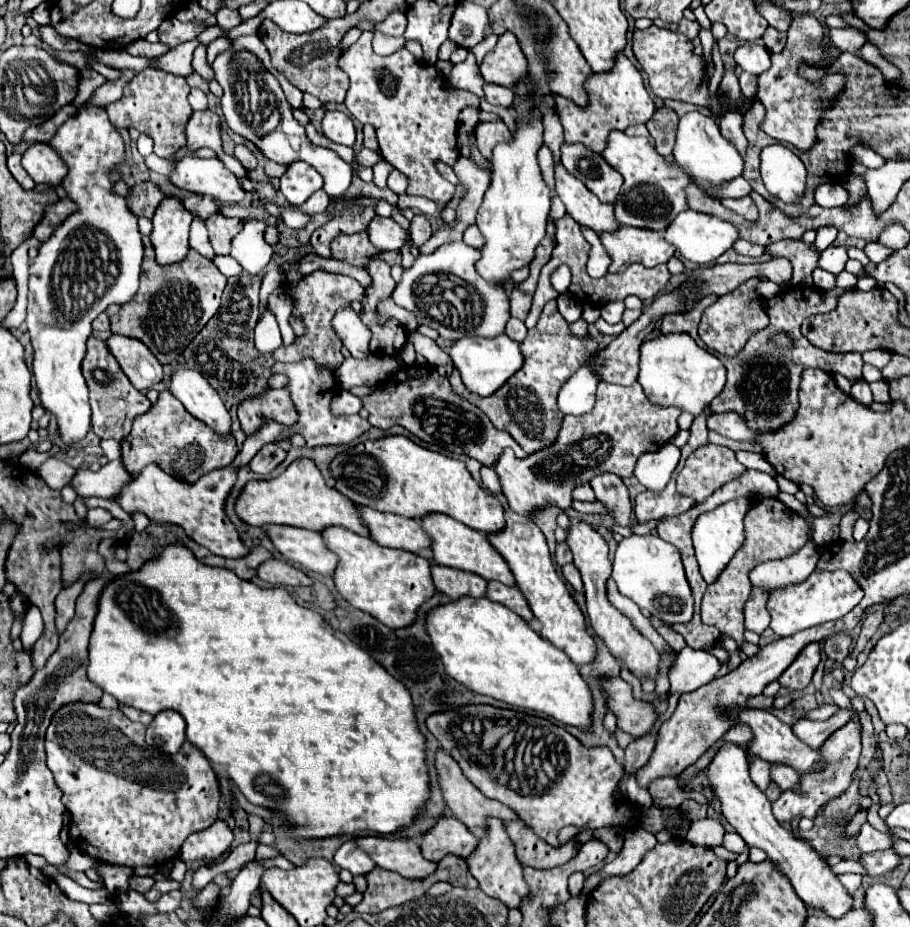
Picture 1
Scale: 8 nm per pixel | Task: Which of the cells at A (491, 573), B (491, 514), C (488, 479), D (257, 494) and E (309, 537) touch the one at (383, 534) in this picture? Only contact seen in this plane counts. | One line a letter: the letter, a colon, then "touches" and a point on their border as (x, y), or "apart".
A: touches (424, 532)
B: touches (385, 511)
C: apart
D: touches (361, 520)
E: apart

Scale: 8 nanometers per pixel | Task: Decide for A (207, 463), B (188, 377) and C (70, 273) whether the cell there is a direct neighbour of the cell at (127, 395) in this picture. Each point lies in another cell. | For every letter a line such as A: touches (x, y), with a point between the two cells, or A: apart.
A: touches (133, 420)
B: apart
C: touches (85, 382)

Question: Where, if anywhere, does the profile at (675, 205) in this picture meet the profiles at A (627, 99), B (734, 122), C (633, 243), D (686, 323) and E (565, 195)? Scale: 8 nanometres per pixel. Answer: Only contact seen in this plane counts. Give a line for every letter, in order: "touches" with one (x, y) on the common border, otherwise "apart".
A: touches (607, 137)
B: apart
C: touches (643, 227)
D: apart
E: touches (615, 216)

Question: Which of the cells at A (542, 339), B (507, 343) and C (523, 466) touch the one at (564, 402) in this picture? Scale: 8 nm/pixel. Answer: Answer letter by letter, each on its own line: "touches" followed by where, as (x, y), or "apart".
A: touches (563, 384)
B: apart
C: touches (592, 405)

